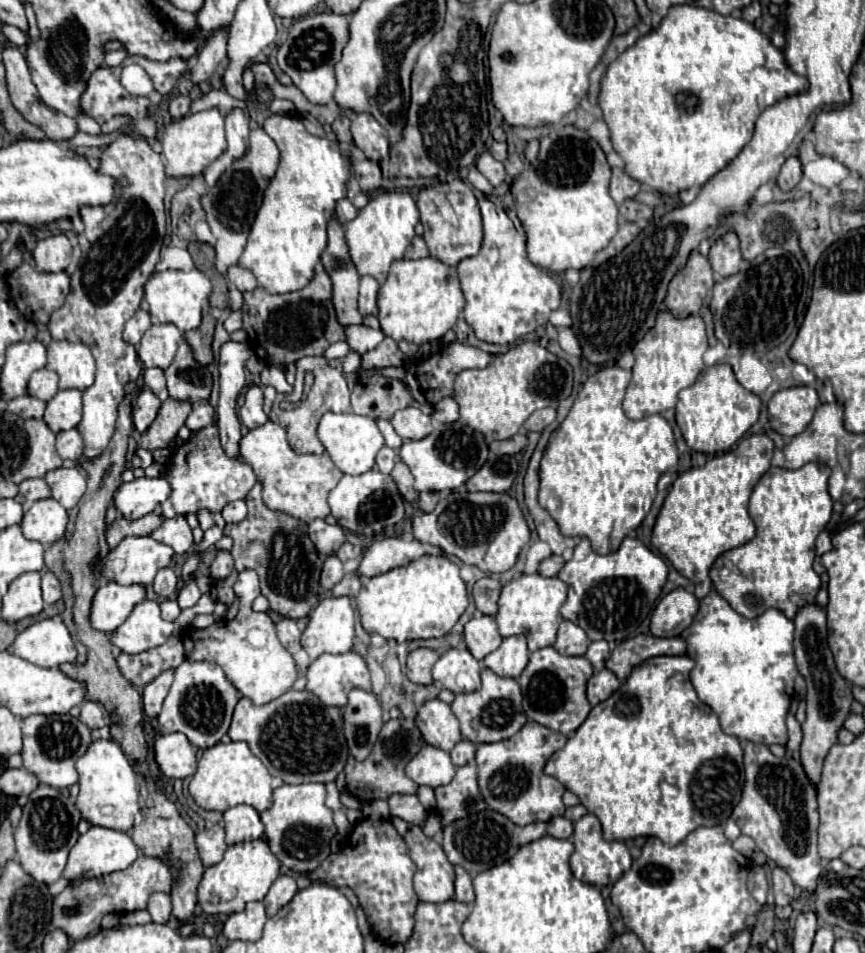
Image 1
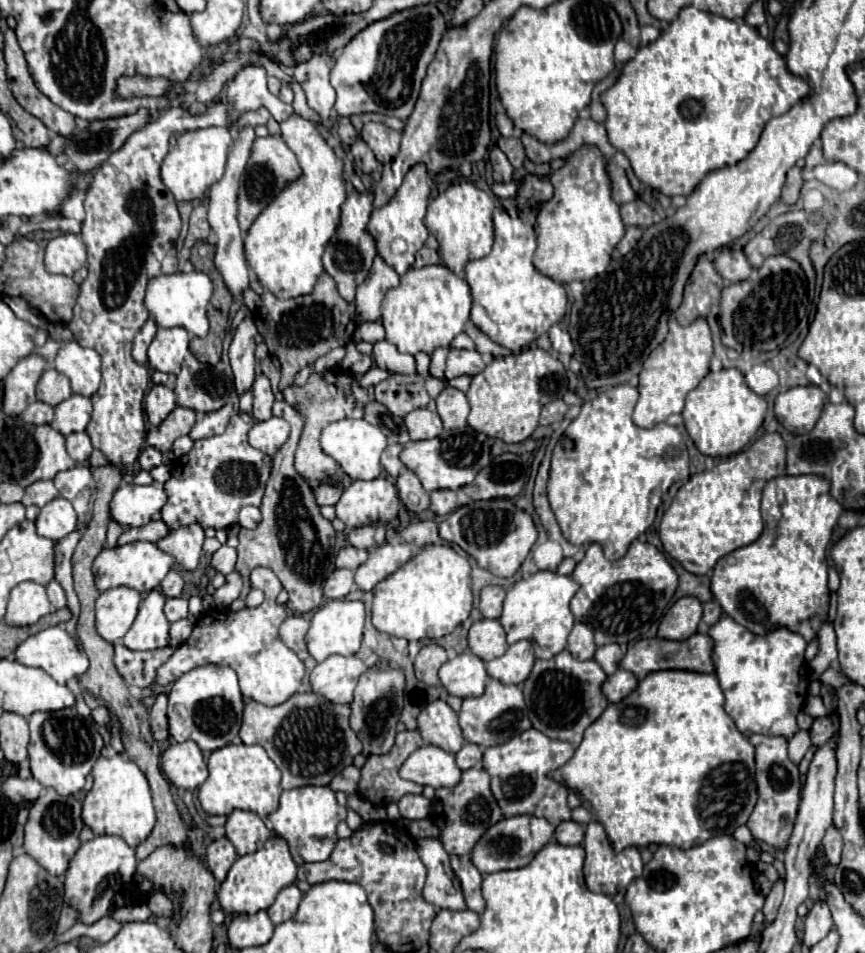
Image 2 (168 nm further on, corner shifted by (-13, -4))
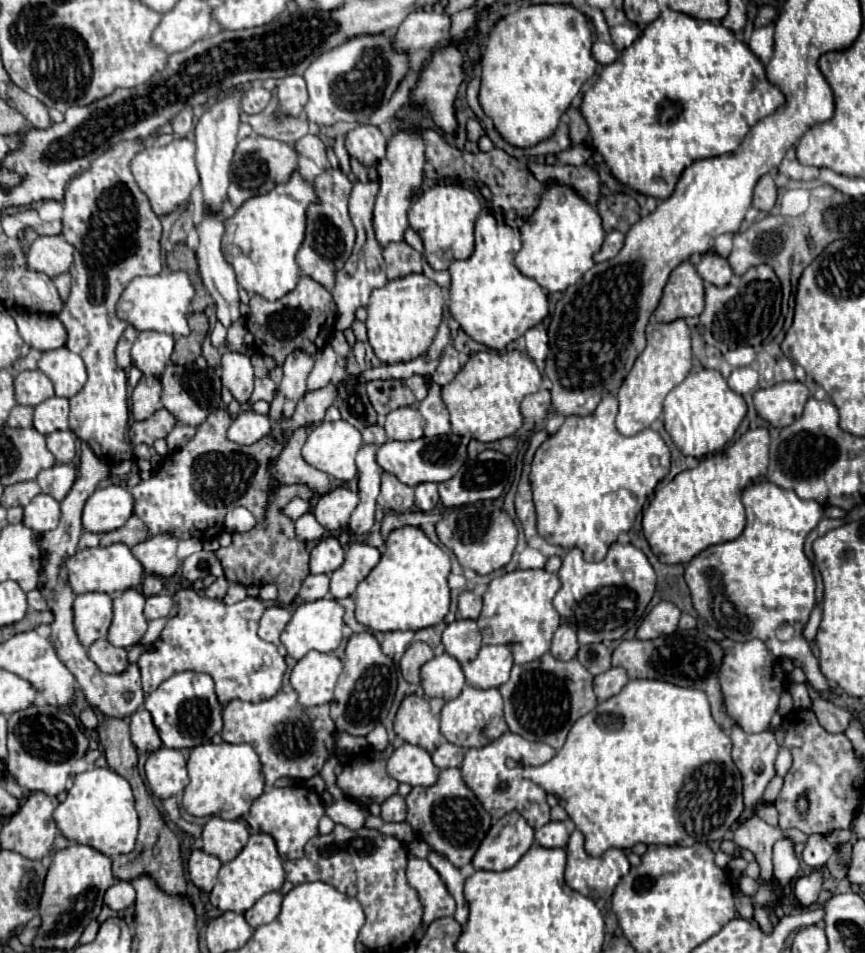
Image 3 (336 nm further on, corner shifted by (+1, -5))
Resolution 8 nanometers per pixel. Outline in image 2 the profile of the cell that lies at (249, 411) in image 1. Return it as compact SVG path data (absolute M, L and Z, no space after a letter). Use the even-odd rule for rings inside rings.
M258 373L254 383L252 383L252 395L254 395L254 419L256 421L266 421L268 417L272 417L272 403L274 403L274 395L270 389L270 381L266 375Z

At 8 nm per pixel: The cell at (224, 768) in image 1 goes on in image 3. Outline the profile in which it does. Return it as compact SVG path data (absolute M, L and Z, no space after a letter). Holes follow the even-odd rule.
M200 744L188 758L190 784L184 788L182 806L192 816L220 816L224 820L238 820L250 812L252 802L264 792L262 764L252 746L246 744Z

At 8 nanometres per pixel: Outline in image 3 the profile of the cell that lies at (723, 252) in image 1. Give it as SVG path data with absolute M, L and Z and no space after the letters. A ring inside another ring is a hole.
M716 252L702 254L702 262L696 266L696 270L706 282L712 282L714 286L726 286L734 274L728 260Z

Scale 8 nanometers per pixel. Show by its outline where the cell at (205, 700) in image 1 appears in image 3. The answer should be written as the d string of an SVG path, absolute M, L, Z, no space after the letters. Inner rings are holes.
M180 672L162 682L144 702L152 714L154 726L160 732L166 748L194 748L212 742L222 730L222 706L214 692L214 680L202 672Z

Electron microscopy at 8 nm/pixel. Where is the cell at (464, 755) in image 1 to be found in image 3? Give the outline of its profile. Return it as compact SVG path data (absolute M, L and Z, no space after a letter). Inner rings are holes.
M444 742L432 752L432 762L440 770L446 770L446 768L452 768L452 766L462 766L464 752L466 752L464 748L456 746L456 744L450 744L450 742Z

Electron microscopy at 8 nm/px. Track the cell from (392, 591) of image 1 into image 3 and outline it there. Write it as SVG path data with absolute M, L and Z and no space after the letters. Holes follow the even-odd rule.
M404 526L394 530L386 540L386 550L378 562L378 566L358 584L356 590L356 620L374 632L390 632L390 630L422 630L440 624L450 610L450 558L448 554L430 542L420 528Z

